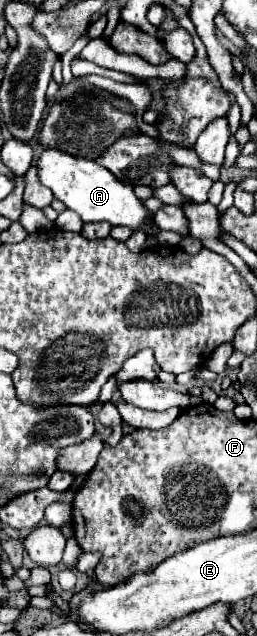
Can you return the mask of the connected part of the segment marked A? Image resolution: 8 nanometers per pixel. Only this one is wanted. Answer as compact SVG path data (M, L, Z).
M44 150L38 162L38 178L44 186L54 192L54 198L64 202L64 206L76 212L84 222L110 222L112 226L128 226L138 228L140 224L150 221L158 230L157 239L160 244L180 246L181 235L168 234L152 221L151 213L142 206L142 202L134 196L134 188L118 182L110 170L102 168L96 162L74 158L70 154L62 154L58 150Z

